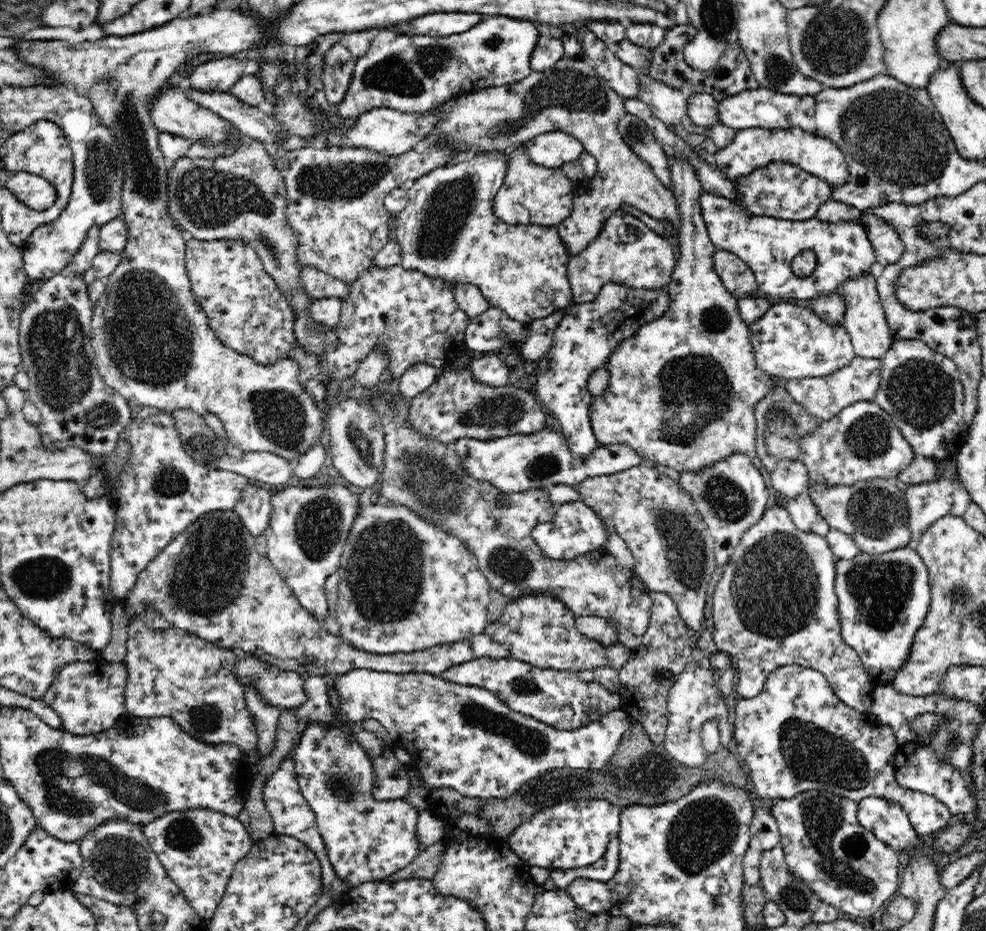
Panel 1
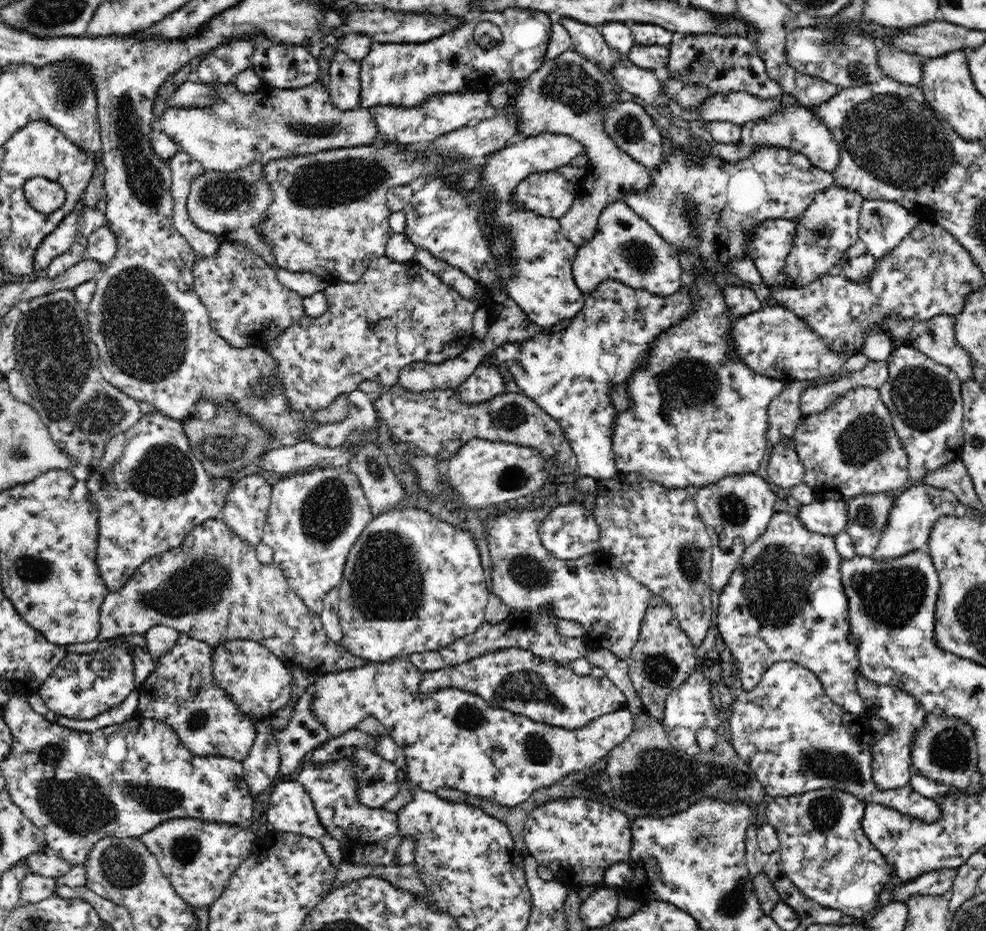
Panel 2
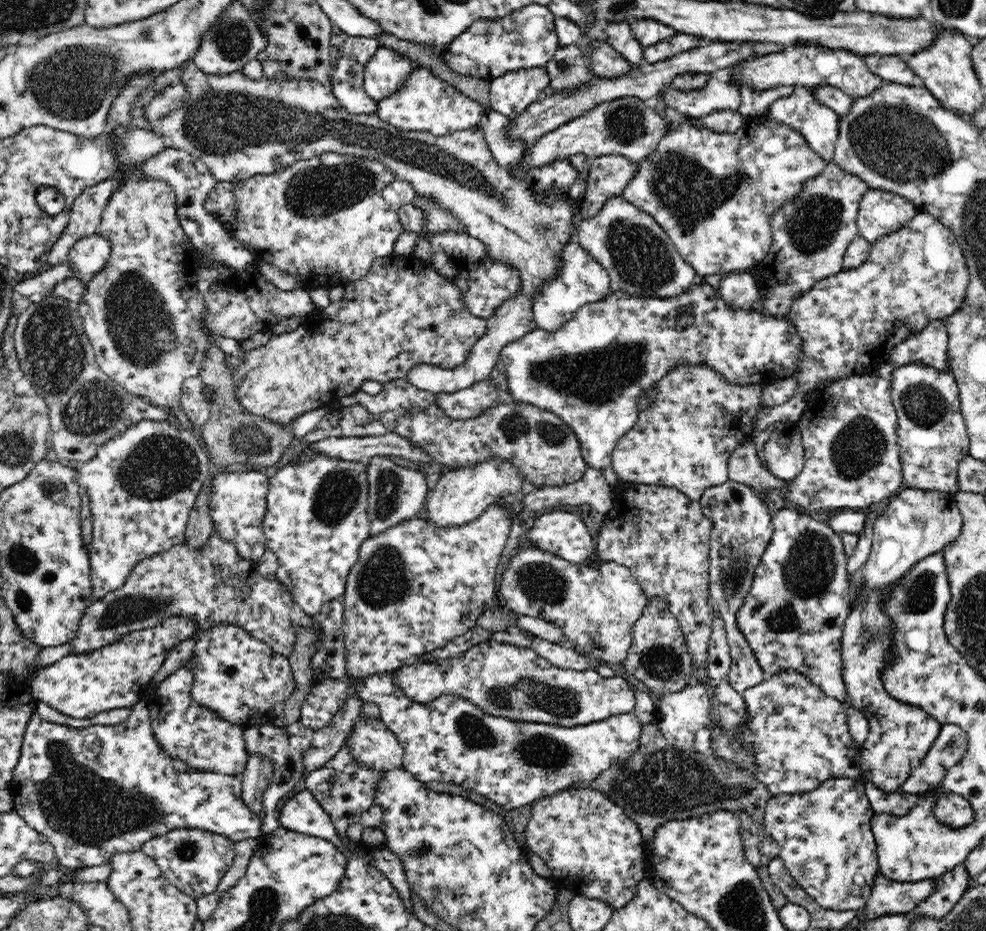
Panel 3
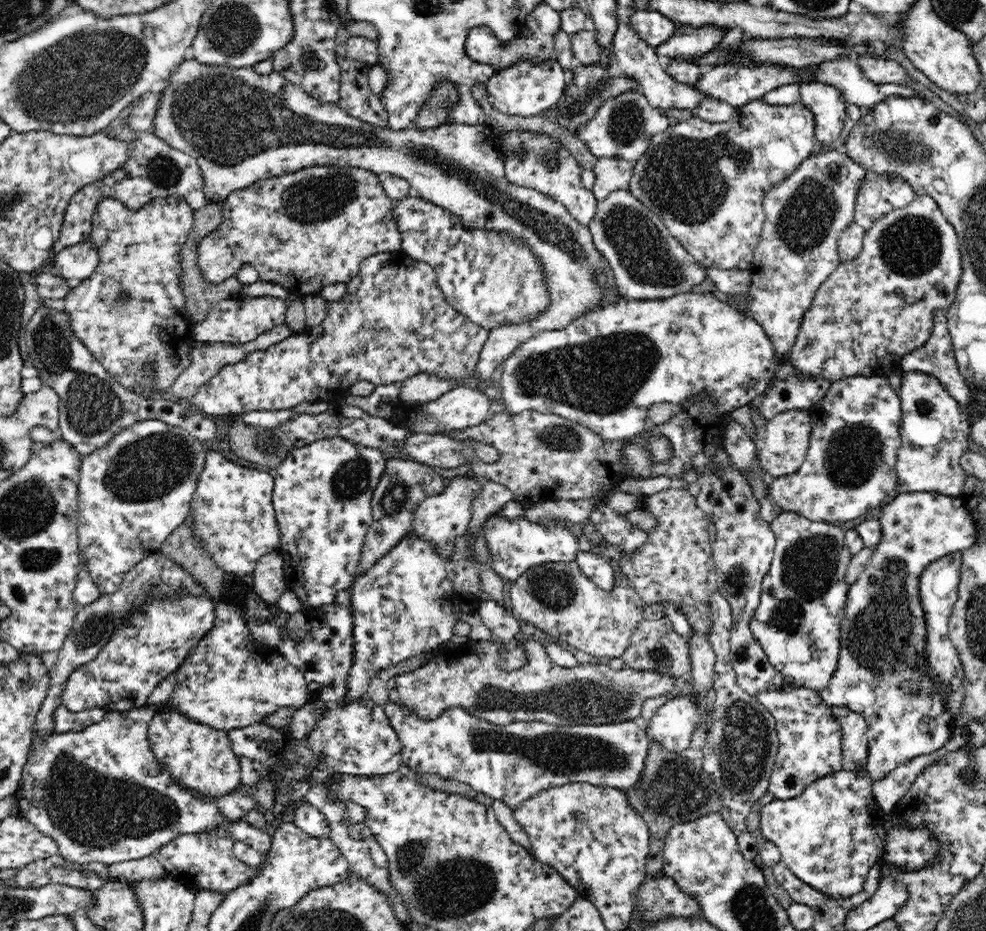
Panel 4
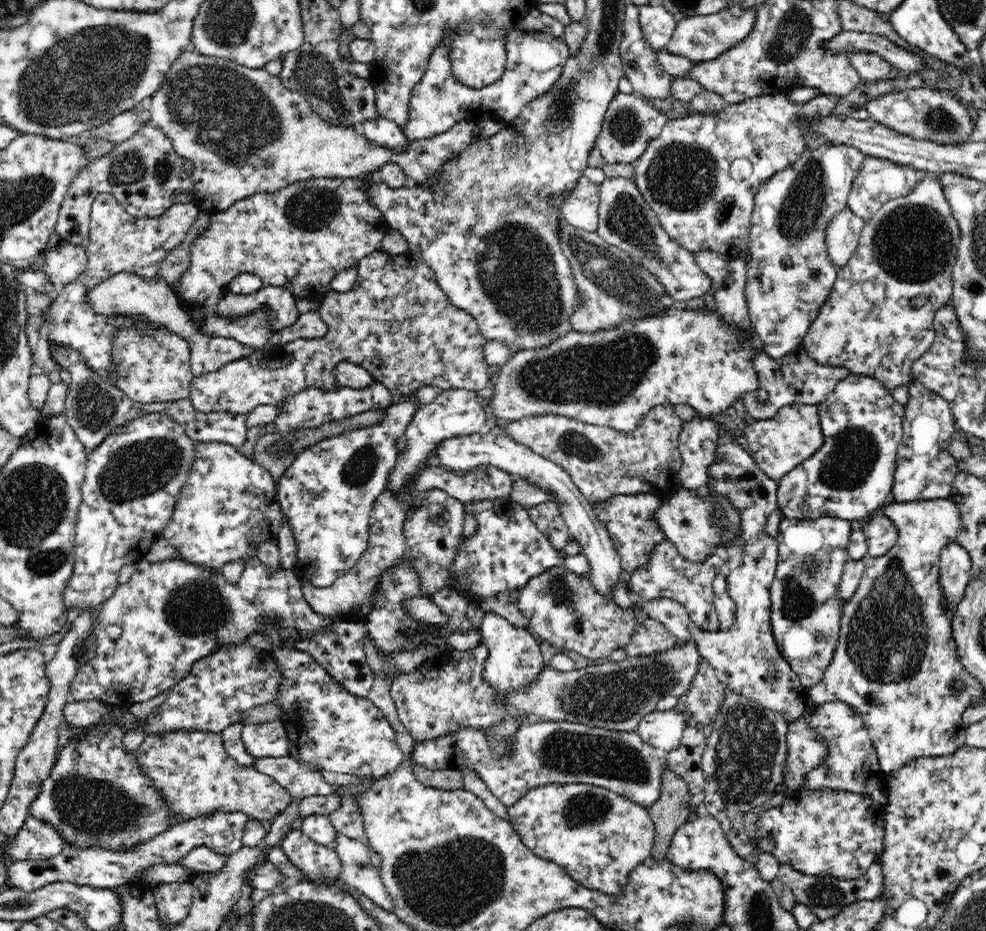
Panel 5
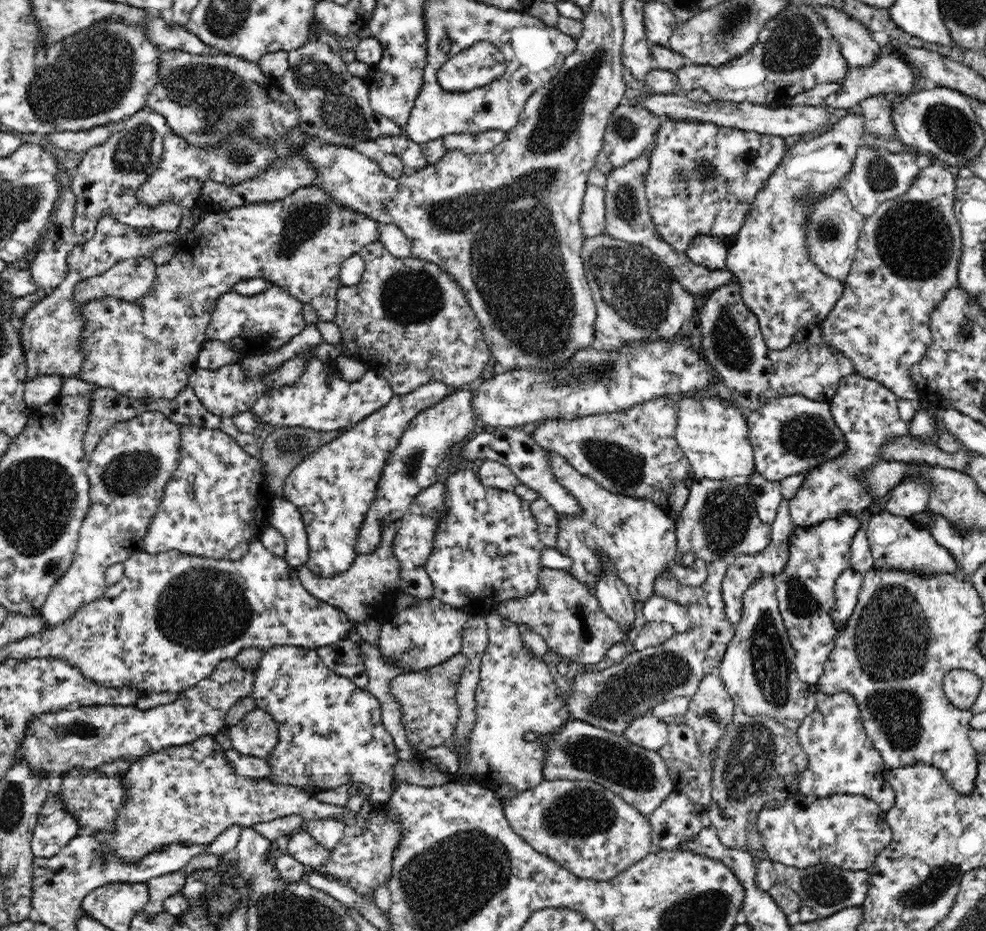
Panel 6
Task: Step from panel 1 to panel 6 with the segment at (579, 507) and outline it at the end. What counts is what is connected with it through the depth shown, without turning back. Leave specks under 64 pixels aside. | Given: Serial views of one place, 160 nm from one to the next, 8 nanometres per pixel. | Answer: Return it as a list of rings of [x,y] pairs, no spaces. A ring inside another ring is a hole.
[[[472,469],[459,470],[448,476],[445,482],[445,506],[446,514],[437,524],[437,531],[433,539],[432,554],[429,554],[428,560],[425,562],[425,569],[432,579],[434,586],[434,597],[438,598],[443,604],[449,605],[456,609],[463,609],[469,616],[484,616],[486,613],[497,609],[497,606],[512,598],[523,598],[532,595],[538,587],[537,578],[542,570],[541,556],[542,551],[546,548],[542,542],[537,530],[537,522],[534,520],[530,510],[530,503],[520,498],[514,491],[497,489],[496,487],[487,487],[480,482]]]

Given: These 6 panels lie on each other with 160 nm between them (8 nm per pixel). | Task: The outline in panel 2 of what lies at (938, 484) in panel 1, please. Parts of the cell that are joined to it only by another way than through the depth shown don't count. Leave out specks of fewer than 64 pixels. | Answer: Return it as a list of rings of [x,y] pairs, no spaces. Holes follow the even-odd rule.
[[[911,484],[909,489],[906,489],[900,495],[894,495],[893,507],[889,516],[889,523],[885,526],[883,530],[883,535],[881,536],[879,545],[874,551],[873,557],[879,558],[900,558],[912,550],[925,550],[928,542],[928,534],[934,522],[940,518],[940,516],[956,516],[963,517],[967,513],[967,508],[964,503],[959,501],[959,498],[948,489],[936,489],[933,487],[914,485]]]

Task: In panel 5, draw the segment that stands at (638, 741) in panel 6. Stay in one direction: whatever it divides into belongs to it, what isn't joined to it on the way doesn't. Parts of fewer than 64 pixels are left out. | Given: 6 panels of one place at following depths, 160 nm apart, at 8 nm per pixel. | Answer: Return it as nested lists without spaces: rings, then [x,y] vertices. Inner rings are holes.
[[[654,710],[644,716],[637,727],[638,736],[644,742],[656,748],[664,748],[666,752],[680,746],[686,732],[688,715],[683,711]]]

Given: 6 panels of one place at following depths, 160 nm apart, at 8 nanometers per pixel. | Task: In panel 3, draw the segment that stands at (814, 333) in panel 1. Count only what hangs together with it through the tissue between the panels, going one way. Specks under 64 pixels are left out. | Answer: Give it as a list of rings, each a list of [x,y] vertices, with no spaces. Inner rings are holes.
[[[699,281],[698,283],[693,283],[692,286],[688,286],[682,294],[668,298],[642,298],[639,295],[628,294],[622,290],[611,291],[604,298],[600,298],[598,302],[589,302],[587,305],[581,306],[575,316],[572,317],[572,320],[568,321],[560,330],[548,332],[547,330],[536,328],[525,334],[520,340],[509,342],[500,350],[498,359],[506,368],[508,387],[513,400],[532,404],[538,408],[550,411],[568,424],[572,431],[576,433],[576,439],[580,443],[580,453],[582,453],[586,465],[596,469],[596,471],[600,471],[604,475],[606,482],[612,487],[620,480],[612,468],[612,452],[616,443],[632,428],[632,424],[638,418],[640,412],[636,409],[636,398],[645,396],[646,391],[652,389],[664,374],[668,374],[674,364],[698,364],[698,362],[703,362],[716,370],[716,372],[719,372],[732,384],[770,385],[778,382],[780,379],[792,377],[793,374],[796,374],[804,360],[804,353],[803,338],[798,334],[790,317],[772,316],[771,314],[754,310],[733,309],[720,298],[718,291],[714,290],[711,285]]]

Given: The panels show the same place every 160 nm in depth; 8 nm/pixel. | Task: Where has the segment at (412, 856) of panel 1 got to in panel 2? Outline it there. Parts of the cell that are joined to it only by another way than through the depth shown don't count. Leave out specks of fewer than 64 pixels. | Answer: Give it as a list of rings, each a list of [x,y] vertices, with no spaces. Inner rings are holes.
[[[353,758],[328,760],[320,764],[313,760],[302,760],[298,770],[297,781],[310,795],[327,834],[340,843],[344,864],[352,862],[365,866],[400,866],[397,846],[403,841],[403,835],[399,833],[398,815],[385,808],[372,809],[359,801],[359,782]]]

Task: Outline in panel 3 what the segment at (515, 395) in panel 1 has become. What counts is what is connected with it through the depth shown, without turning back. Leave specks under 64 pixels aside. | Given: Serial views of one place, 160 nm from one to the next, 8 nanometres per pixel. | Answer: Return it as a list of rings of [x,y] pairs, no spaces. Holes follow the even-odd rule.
[[[408,379],[385,383],[383,390],[374,396],[358,391],[341,398],[344,407],[358,402],[382,421],[388,432],[406,437],[445,467],[474,466],[476,462],[495,456],[515,464],[530,488],[576,482],[588,468],[572,428],[556,414],[532,404],[516,401],[494,404],[474,418],[452,418],[440,408],[436,394],[419,390]]]

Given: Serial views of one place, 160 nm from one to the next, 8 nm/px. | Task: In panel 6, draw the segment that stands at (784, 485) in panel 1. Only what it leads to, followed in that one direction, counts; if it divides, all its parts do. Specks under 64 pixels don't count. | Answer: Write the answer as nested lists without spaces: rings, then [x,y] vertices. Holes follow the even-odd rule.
[[[781,395],[775,399],[769,399],[764,406],[749,412],[747,421],[755,470],[770,481],[780,481],[789,476],[807,472],[832,457],[838,457],[847,448],[846,435],[832,418],[830,404],[823,400],[809,399],[805,395]]]

